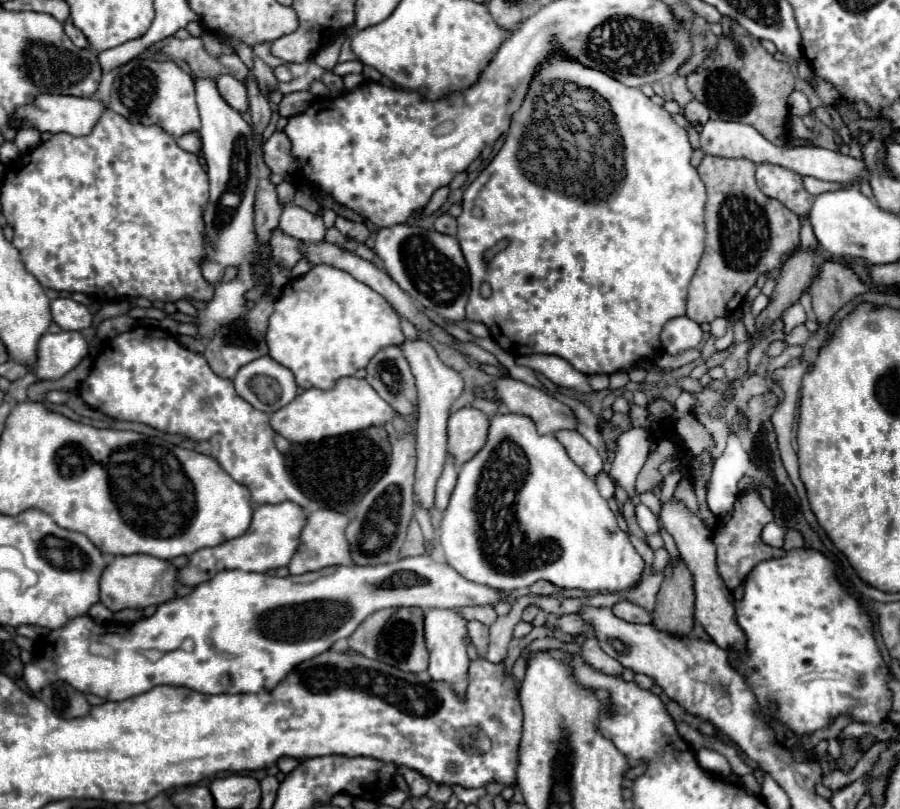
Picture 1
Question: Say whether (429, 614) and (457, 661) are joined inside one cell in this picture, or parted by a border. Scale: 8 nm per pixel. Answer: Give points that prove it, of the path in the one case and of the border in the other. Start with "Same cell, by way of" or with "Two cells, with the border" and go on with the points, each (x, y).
Same cell, by way of (457, 655)

